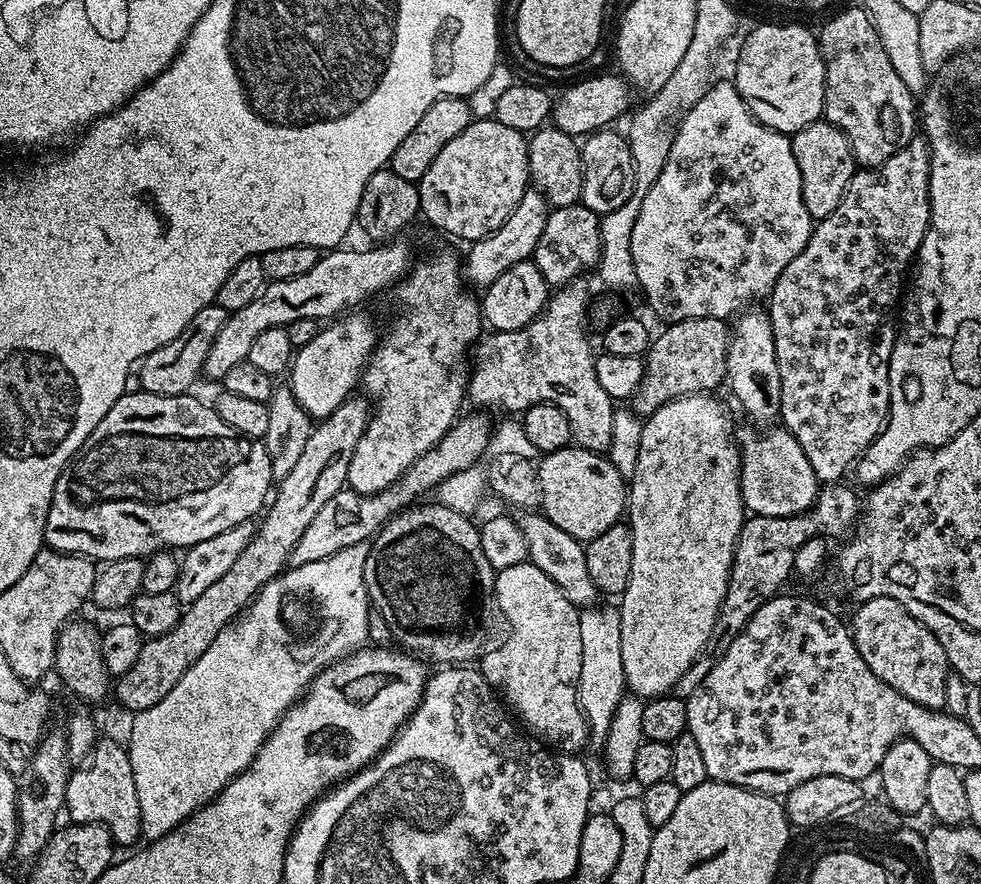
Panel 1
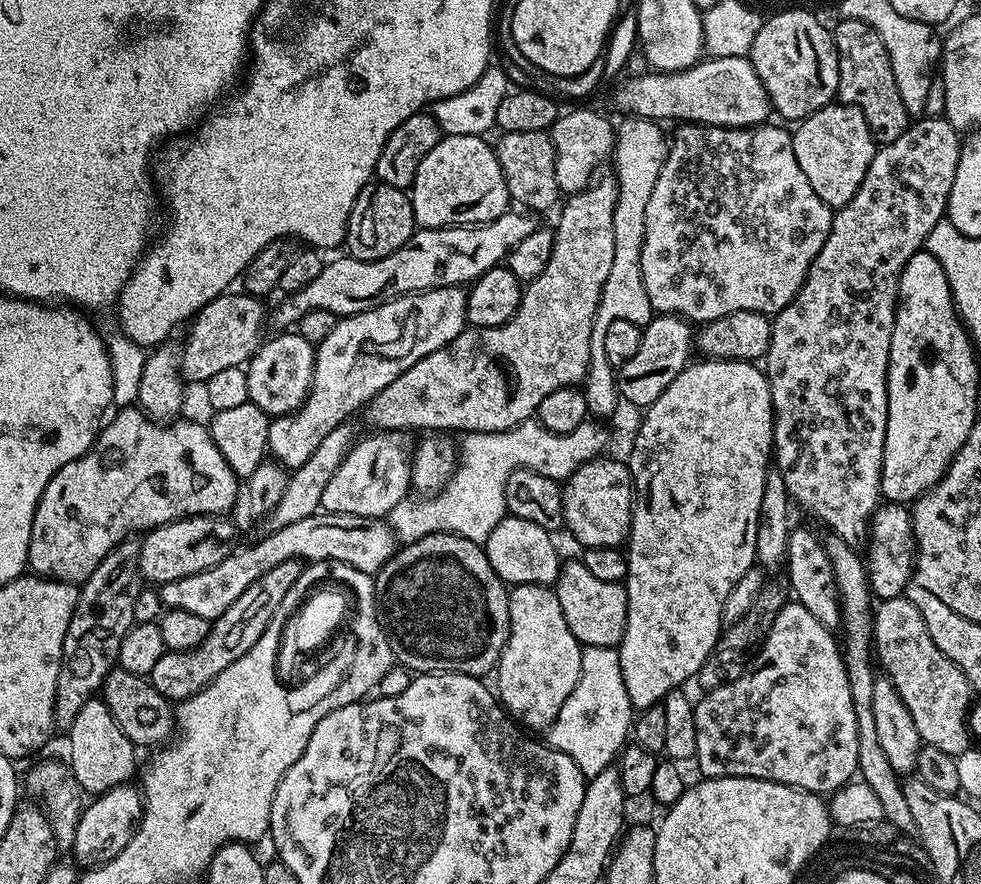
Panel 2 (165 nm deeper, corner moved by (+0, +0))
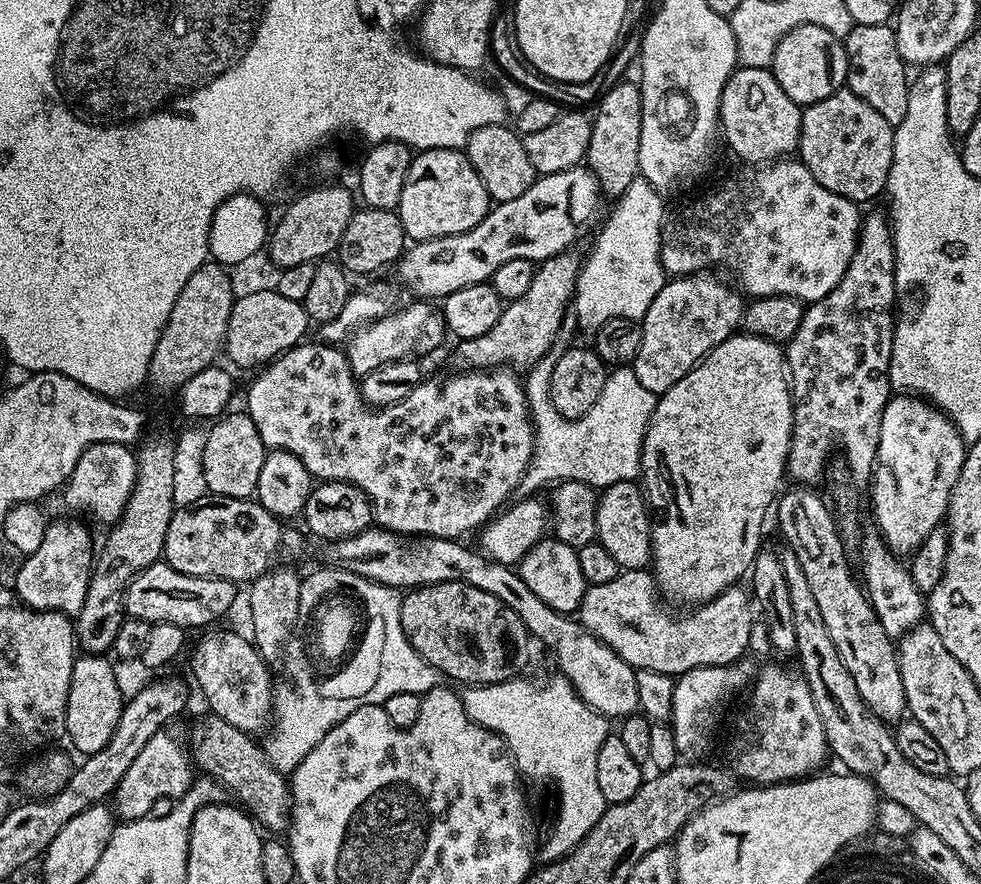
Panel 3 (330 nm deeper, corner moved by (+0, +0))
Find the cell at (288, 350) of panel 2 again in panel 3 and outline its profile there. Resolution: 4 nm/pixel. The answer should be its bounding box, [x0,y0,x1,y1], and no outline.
[246,343,534,540]

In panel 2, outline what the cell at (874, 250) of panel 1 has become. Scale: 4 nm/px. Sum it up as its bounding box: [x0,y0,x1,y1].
[766,114,961,546]

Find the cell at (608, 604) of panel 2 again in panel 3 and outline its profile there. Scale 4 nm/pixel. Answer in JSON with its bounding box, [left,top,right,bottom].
[578,568,754,678]

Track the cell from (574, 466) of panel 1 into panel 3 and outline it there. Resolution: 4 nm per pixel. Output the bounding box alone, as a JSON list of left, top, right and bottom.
[596,480,652,569]

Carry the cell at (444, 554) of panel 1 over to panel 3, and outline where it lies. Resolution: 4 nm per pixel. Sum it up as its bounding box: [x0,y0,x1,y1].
[399,580,530,686]

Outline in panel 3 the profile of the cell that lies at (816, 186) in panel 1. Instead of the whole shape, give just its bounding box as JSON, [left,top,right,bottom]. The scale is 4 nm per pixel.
[798,90,894,206]

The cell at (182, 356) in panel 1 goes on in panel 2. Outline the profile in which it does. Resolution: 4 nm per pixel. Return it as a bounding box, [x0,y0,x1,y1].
[180,290,266,385]

